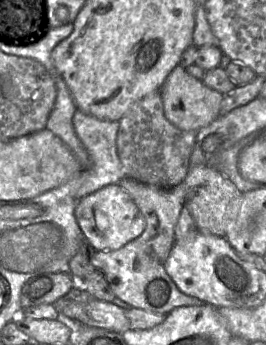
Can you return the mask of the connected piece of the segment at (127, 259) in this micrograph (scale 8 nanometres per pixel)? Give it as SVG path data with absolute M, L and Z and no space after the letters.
M124 178L118 183L132 198L145 219L145 229L136 239L114 251L96 251L92 264L101 271L116 298L131 308L168 314L177 307L202 302L182 293L165 271L164 264L175 243L175 227L186 202L184 181L172 188L159 188Z

